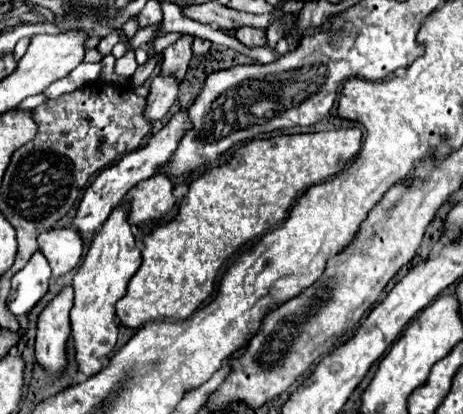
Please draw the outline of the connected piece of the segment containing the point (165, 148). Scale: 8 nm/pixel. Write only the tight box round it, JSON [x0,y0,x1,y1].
[74,111,190,235]

